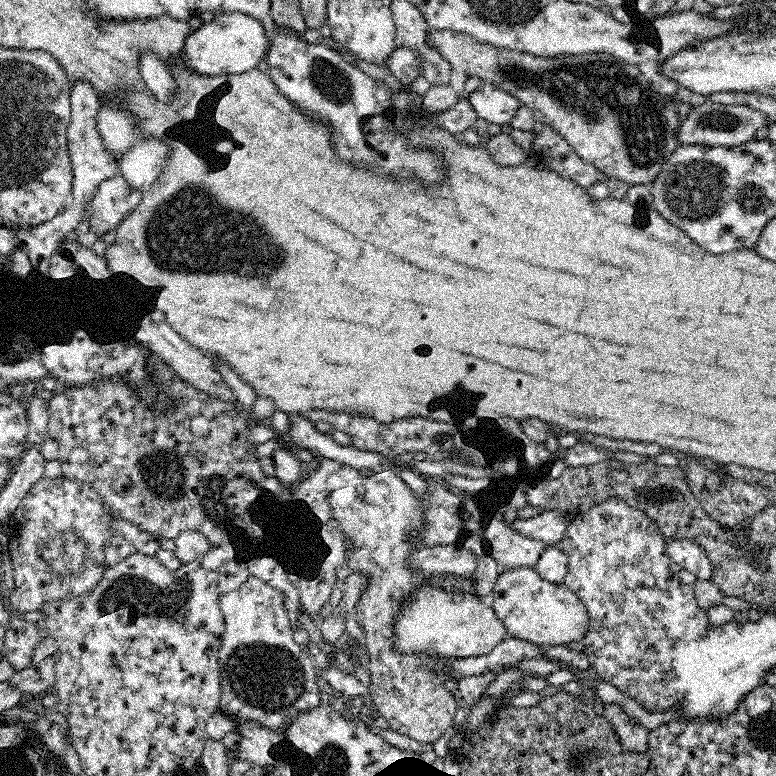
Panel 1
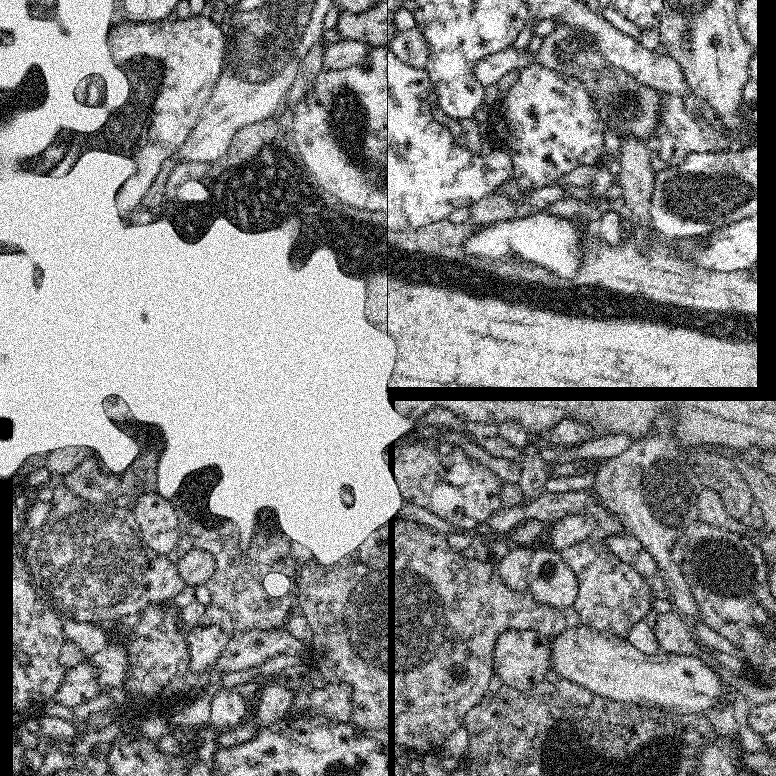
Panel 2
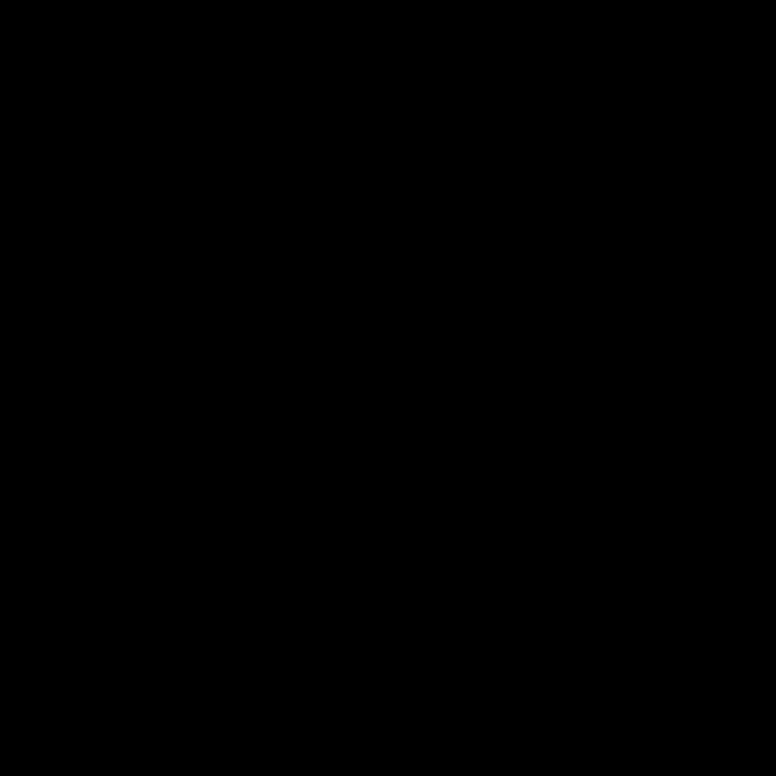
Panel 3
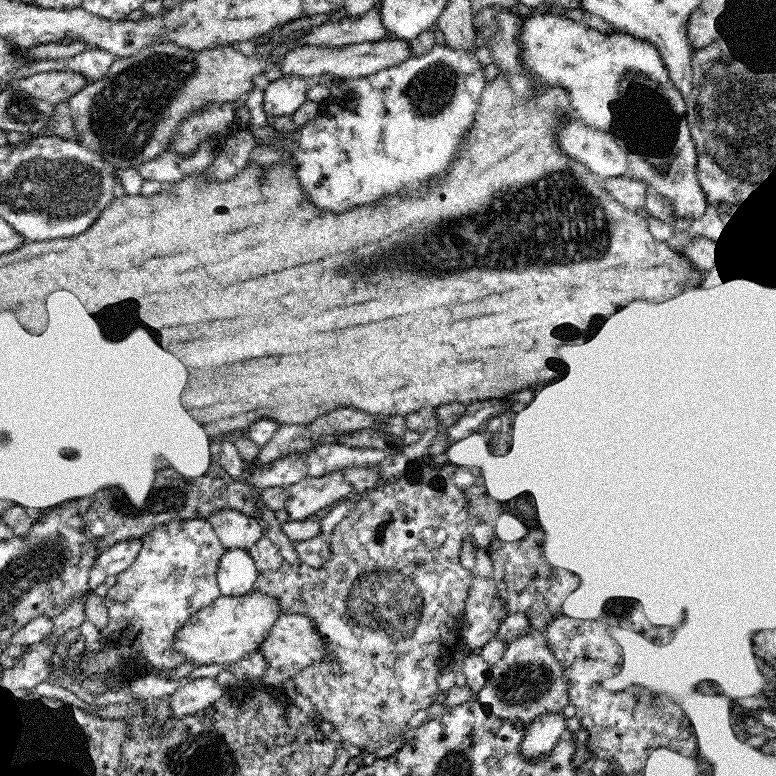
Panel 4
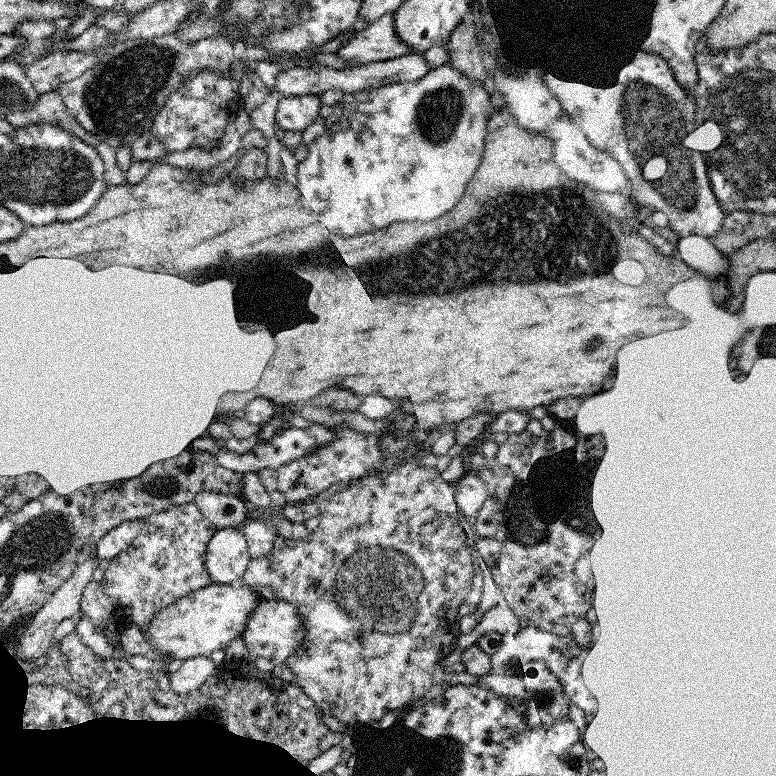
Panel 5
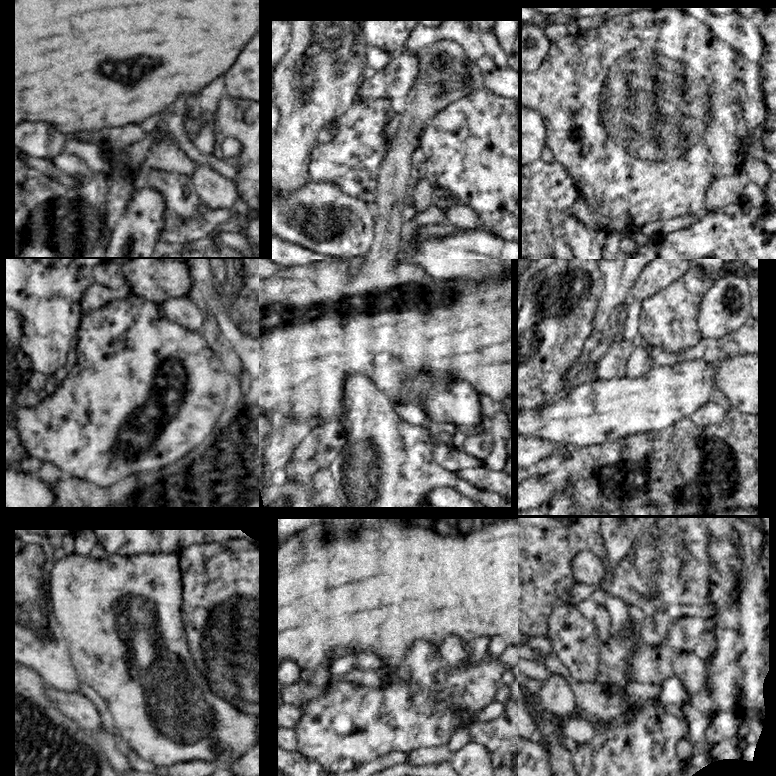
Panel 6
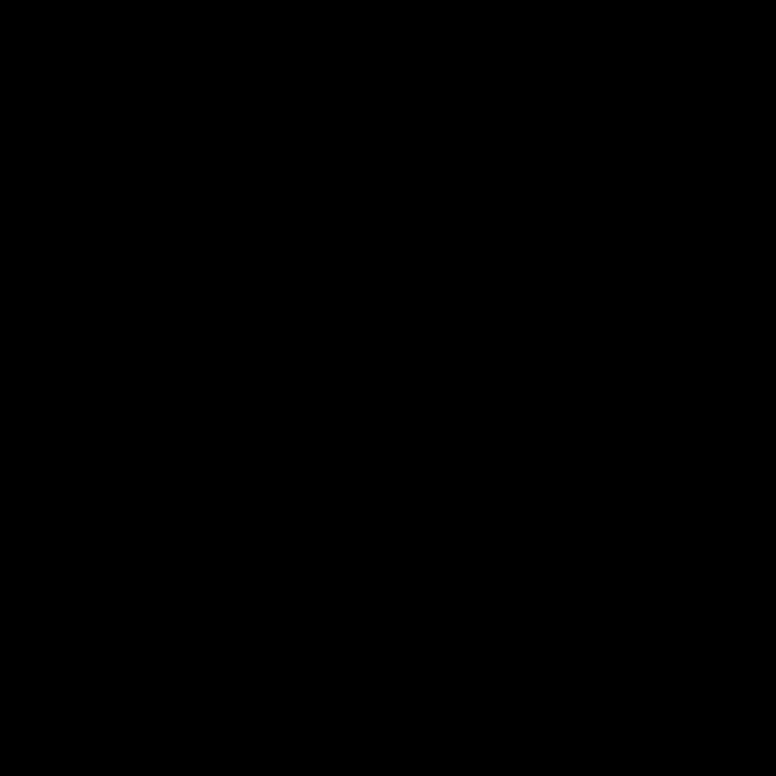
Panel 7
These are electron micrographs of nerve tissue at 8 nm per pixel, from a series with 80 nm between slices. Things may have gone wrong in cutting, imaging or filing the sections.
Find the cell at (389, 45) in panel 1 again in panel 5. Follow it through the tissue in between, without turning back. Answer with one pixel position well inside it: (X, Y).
(437, 5)

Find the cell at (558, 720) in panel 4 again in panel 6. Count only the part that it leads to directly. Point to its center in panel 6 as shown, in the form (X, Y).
(555, 696)

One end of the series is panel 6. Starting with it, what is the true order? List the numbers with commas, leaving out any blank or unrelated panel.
6, 2, 5, 4, 1

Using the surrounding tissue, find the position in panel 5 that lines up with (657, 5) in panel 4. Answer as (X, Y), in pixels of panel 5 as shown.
(665, 21)

